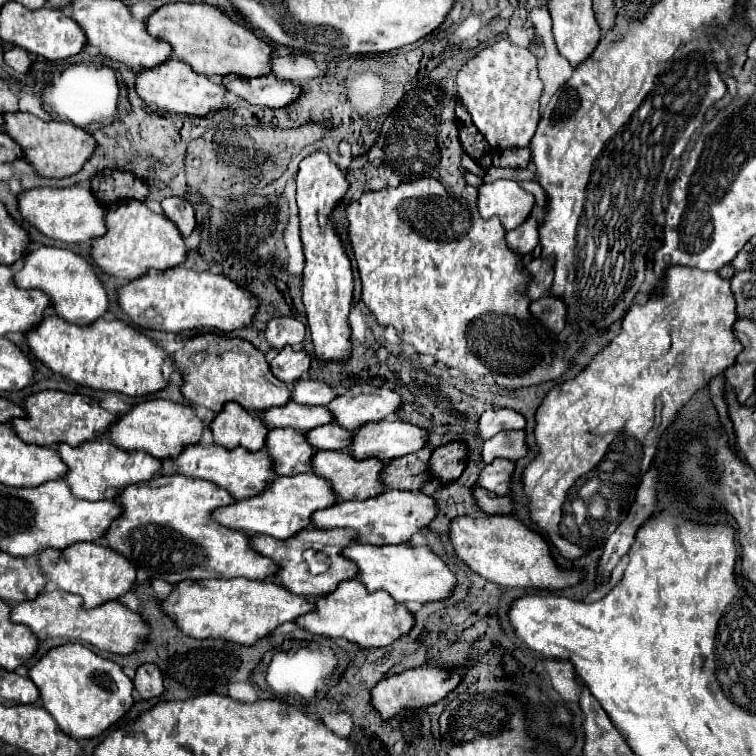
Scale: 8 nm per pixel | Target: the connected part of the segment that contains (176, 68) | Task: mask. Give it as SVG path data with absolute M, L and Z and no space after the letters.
M172 58L172 64L162 64L162 68L138 72L136 90L146 104L156 104L162 110L170 110L186 116L208 116L210 112L220 112L230 108L230 102L224 98L226 88L222 84L194 72L186 62L176 58Z

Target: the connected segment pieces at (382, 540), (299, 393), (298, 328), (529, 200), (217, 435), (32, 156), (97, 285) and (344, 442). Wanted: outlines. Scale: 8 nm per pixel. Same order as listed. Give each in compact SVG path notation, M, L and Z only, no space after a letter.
M388 490L376 498L368 498L364 502L338 502L332 508L316 512L312 518L314 526L318 528L352 528L358 532L358 540L372 546L384 544L404 544L420 530L428 528L428 524L436 518L438 506L434 498L422 492L402 492L402 490Z
M298 380L290 388L292 388L292 400L308 406L316 406L316 404L326 406L338 396L334 386L328 386L320 380Z
M282 316L270 320L266 328L266 340L276 350L282 350L284 346L298 346L304 340L304 334L306 328L302 322Z
M494 180L490 184L482 184L478 190L480 216L498 216L506 230L520 226L532 212L534 196L524 192L514 180Z
M226 404L224 410L210 424L216 444L224 448L242 446L250 452L258 452L266 444L268 426L258 414L248 412L240 404Z
M8 114L4 116L6 120L6 132L8 136L12 136L26 154L26 160L36 168L36 172L40 176L46 178L66 178L72 174L78 174L84 166L84 162L94 154L94 150L98 148L94 136L90 132L86 132L84 128L78 128L70 122L58 122L58 120L42 120L34 114Z
M36 248L22 258L22 270L14 274L20 288L44 290L54 300L54 310L64 320L88 326L108 312L108 294L104 282L96 276L94 268L80 256L64 248Z
M328 424L324 428L314 428L306 432L310 444L318 450L348 450L352 446L354 432L340 428L338 424Z

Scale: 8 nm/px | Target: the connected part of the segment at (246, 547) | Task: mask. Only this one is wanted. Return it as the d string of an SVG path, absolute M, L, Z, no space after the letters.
M174 474L174 476L160 476L156 480L150 480L148 484L132 484L124 488L124 496L116 500L122 508L124 514L122 518L112 522L112 528L106 534L106 544L132 560L140 570L146 570L148 580L160 578L170 584L178 584L182 580L210 580L210 578L236 578L244 576L250 580L266 580L276 574L280 568L274 560L258 554L250 546L250 536L242 530L226 528L210 518L210 514L216 508L222 508L226 504L234 504L234 498L230 496L228 490L202 480L202 478L192 478L184 474Z

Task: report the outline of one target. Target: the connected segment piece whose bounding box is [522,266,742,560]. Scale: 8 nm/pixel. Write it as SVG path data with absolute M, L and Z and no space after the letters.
M668 266L662 288L650 294L648 304L632 306L628 310L622 322L622 332L610 342L610 346L594 356L592 364L574 380L564 382L548 392L536 412L534 436L536 444L540 446L540 454L528 464L522 482L526 494L530 496L532 520L548 532L550 542L564 558L572 560L580 556L580 548L576 548L576 544L568 544L568 540L560 536L560 504L564 504L564 492L568 492L572 480L594 470L600 464L600 456L608 452L608 444L612 444L620 432L628 432L628 436L640 436L640 440L644 440L644 432L650 432L654 426L664 430L662 424L665 424L667 428L674 414L700 388L706 386L706 380L732 366L736 356L742 352L742 344L736 340L732 328L736 320L738 314L730 282L720 278L718 272L702 272L690 266Z

